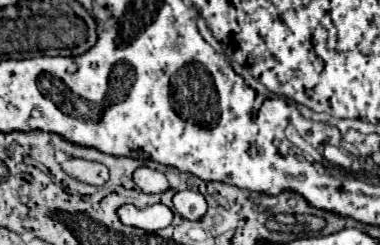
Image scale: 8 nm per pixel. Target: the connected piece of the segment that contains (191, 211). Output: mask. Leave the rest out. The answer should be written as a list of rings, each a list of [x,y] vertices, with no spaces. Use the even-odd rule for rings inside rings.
[[[178,191],[172,199],[174,203],[174,209],[186,217],[186,219],[200,219],[204,213],[206,213],[206,199],[202,193],[196,193],[196,191]]]

